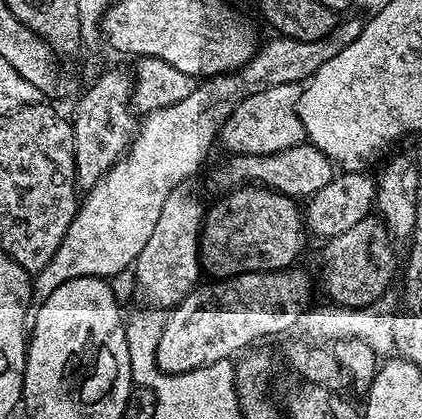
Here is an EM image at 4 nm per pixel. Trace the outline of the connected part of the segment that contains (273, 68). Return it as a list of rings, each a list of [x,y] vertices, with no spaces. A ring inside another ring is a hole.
[[[351,17],[340,20],[331,33],[311,42],[272,36],[273,39],[264,40],[258,46],[256,53],[238,71],[210,76],[198,82],[183,101],[148,112],[142,123],[140,120],[126,154],[99,182],[88,188],[86,197],[84,194],[51,261],[34,274],[25,329],[33,329],[43,302],[50,299],[59,285],[76,282],[83,276],[111,279],[136,262],[159,221],[163,202],[204,163],[227,117],[243,100],[266,94],[275,85],[308,80],[320,65],[351,45],[363,27],[360,18]]]

